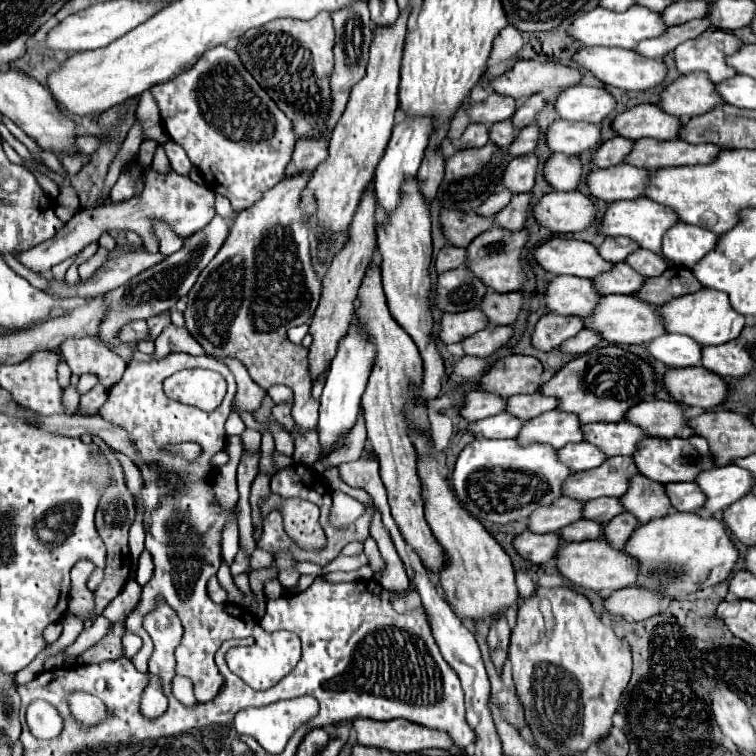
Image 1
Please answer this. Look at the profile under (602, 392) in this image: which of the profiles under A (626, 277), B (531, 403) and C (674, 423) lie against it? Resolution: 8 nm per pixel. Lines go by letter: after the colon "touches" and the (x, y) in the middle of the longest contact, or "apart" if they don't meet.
A: apart
B: touches (550, 396)
C: touches (636, 404)

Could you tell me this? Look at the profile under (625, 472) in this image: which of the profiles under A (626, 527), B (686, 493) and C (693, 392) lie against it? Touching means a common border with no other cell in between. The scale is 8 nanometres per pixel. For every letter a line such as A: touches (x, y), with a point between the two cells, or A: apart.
A: apart
B: apart
C: apart

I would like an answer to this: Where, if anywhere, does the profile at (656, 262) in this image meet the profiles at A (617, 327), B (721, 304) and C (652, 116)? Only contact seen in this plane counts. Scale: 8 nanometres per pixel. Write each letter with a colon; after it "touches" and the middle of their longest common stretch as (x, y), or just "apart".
A: apart
B: apart
C: apart

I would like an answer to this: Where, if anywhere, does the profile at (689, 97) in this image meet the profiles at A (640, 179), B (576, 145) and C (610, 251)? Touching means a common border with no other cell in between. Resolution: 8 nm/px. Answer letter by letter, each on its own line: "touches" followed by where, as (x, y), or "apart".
A: apart
B: apart
C: apart

